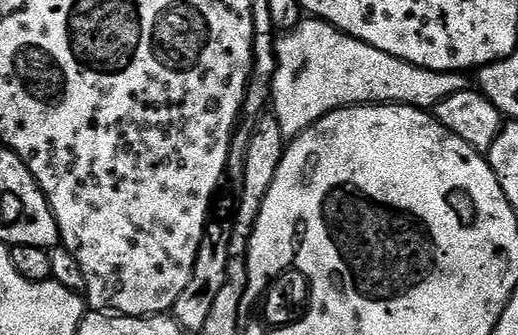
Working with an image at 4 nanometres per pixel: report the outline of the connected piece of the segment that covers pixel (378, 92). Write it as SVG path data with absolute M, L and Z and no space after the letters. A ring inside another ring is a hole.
M303 19L295 29L283 32L274 47L274 75L270 83L272 115L280 123L282 136L293 139L299 137L308 127L315 125L324 115L334 113L337 109L345 109L347 106L389 103L433 110L434 106L448 99L448 95L468 88L468 81L462 77L465 76L461 72L437 73L431 69L416 67L346 33L338 32L327 21Z

